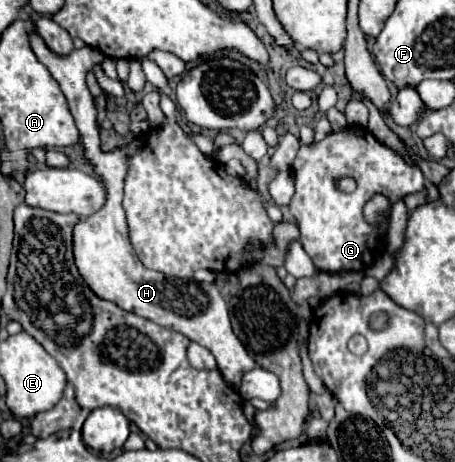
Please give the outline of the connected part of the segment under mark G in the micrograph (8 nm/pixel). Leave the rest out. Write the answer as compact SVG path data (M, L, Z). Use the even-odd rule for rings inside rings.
M346 127L340 133L330 133L322 143L318 145L302 145L294 163L292 163L292 173L296 181L296 193L290 201L290 213L294 215L298 227L300 227L300 243L304 251L310 255L314 265L322 271L364 271L374 263L380 237L382 237L382 247L384 247L384 231L388 229L390 217L386 217L382 223L372 225L364 219L364 205L376 195L382 193L388 197L390 207L404 199L408 193L416 193L424 189L424 175L418 165L408 163L400 153L394 149L382 145L368 129L364 127ZM338 177L352 177L356 179L358 187L354 193L342 193L336 189L336 179Z

